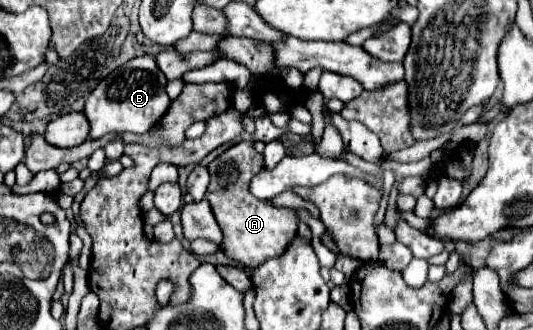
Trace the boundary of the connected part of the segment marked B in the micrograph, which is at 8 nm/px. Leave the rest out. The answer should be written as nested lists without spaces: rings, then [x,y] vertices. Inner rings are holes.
[[[135,57],[109,73],[87,97],[85,101],[85,117],[91,125],[89,137],[103,139],[107,135],[143,135],[155,127],[163,115],[167,113],[171,99],[165,91],[167,79],[163,71],[157,67],[153,57]]]

